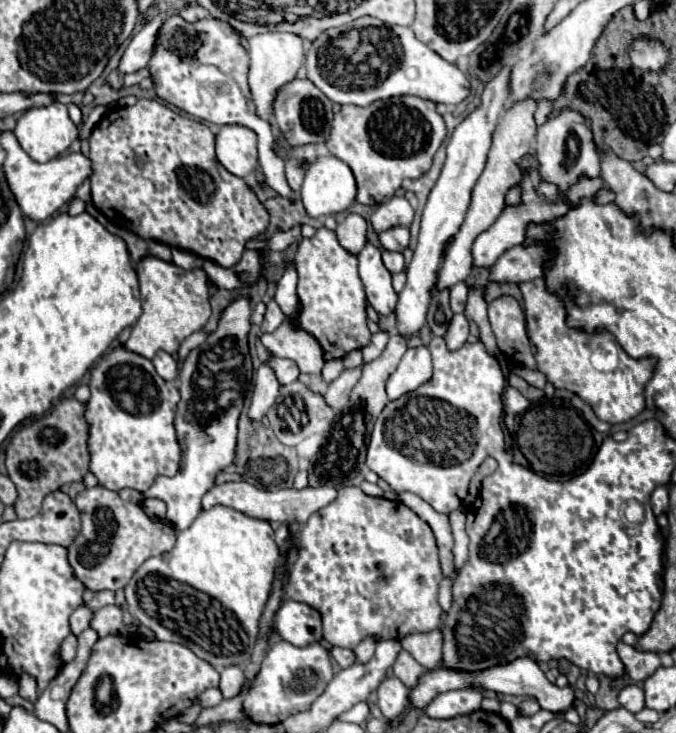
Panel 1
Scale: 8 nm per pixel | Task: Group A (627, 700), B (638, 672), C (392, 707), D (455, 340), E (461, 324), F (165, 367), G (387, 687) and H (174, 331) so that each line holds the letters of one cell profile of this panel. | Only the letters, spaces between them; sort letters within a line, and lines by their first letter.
A
B
C G
D E
F
H

